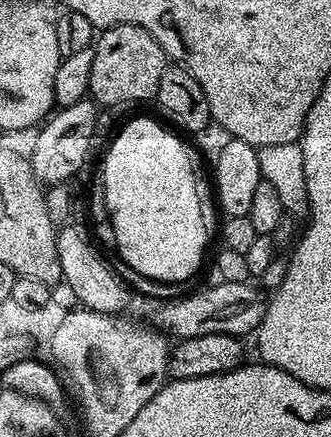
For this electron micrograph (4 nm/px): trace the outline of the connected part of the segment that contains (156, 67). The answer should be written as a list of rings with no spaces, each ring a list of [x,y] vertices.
[[[132,24],[107,26],[97,35],[92,47],[92,76],[89,97],[106,106],[122,106],[125,102],[146,102],[158,93],[160,76],[168,59],[160,44],[144,28]]]

